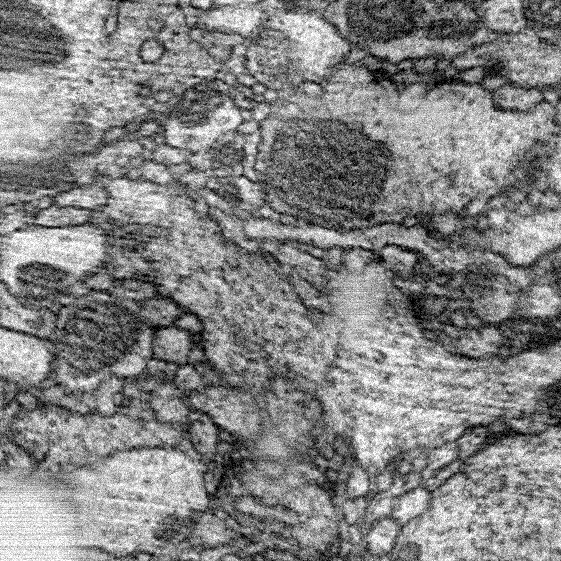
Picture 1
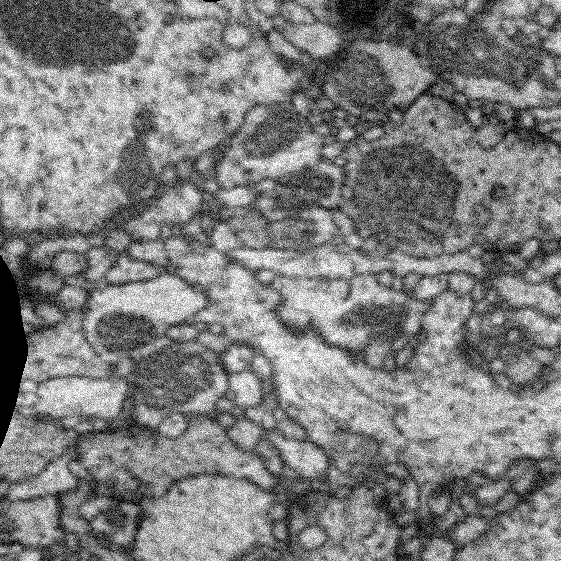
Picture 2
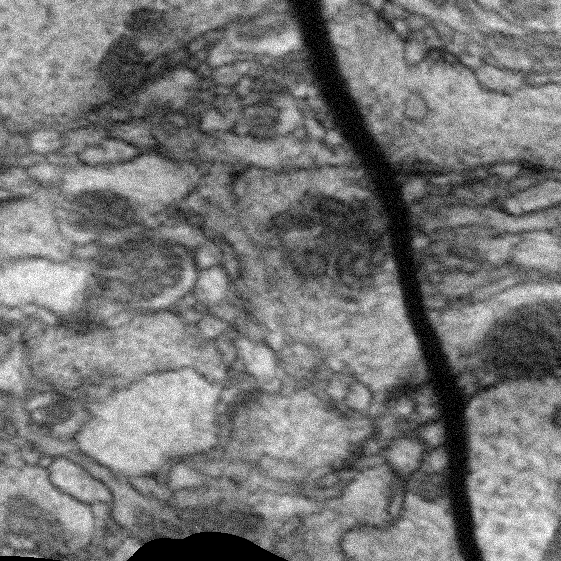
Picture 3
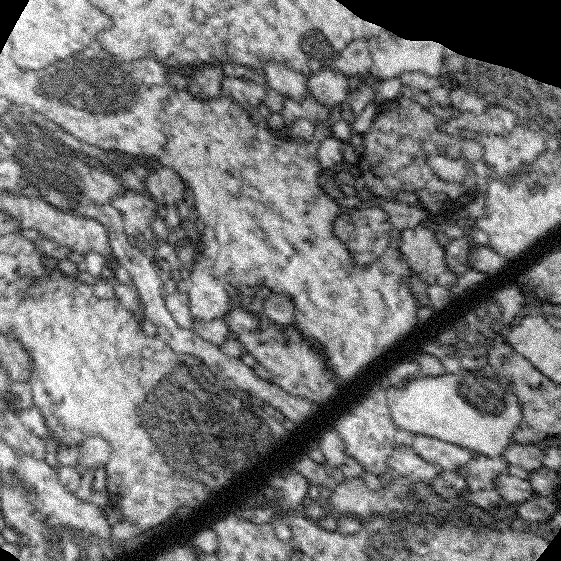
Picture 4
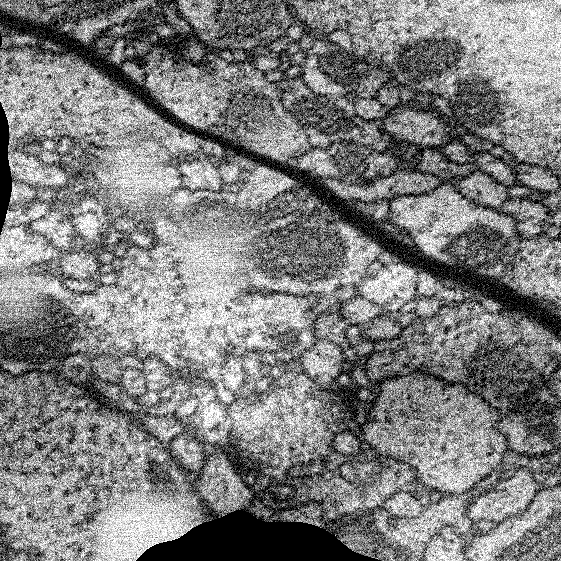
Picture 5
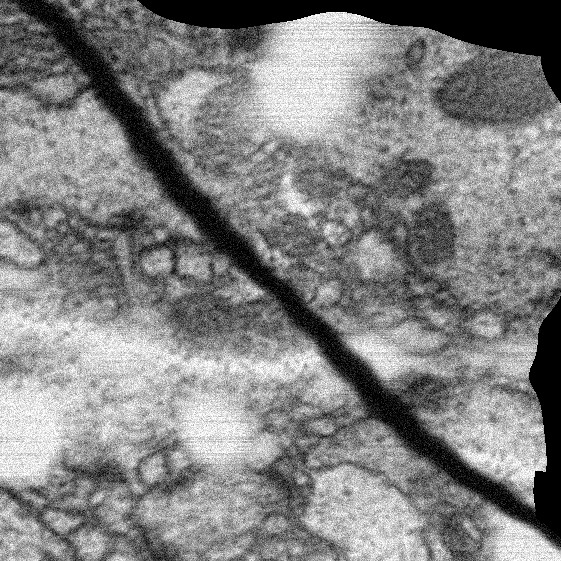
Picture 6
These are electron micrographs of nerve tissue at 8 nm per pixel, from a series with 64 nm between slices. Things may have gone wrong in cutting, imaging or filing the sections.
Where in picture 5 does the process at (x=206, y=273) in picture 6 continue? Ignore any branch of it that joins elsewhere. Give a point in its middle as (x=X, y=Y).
(x=200, y=175)

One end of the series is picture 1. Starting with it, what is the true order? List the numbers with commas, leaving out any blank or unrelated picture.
1, 4, 2, 3, 6, 5

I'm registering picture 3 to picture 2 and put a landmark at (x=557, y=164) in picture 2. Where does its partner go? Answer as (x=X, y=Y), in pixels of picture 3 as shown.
(x=474, y=90)

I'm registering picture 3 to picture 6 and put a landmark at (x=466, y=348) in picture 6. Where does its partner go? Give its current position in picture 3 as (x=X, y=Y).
(x=63, y=163)

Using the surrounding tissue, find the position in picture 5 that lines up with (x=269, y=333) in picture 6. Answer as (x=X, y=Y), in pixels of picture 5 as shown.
(x=305, y=218)

